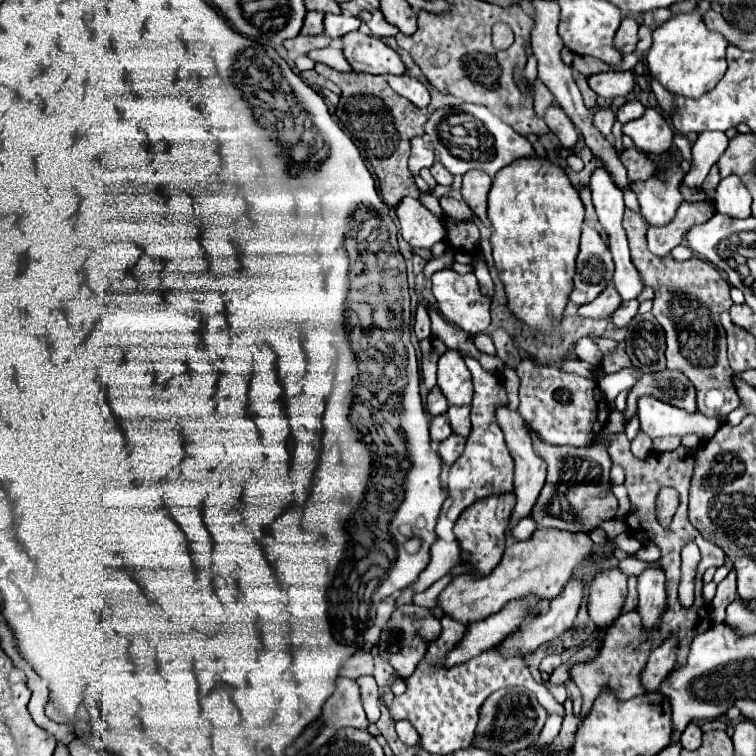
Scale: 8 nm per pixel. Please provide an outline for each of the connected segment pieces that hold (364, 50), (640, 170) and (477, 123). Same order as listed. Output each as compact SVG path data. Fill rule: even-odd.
M353 31L341 37L343 53L353 71L371 75L403 75L405 63L401 57L373 35Z
M635 147L625 149L621 155L623 165L627 167L629 173L629 181L639 181L639 179L647 179L655 173L655 163L647 159L645 153L640 152Z
M459 105L437 109L425 125L425 139L431 141L437 159L453 175L465 175L471 169L481 169L495 177L499 169L511 165L513 161L535 155L531 143L523 135L519 135L513 127L505 125L483 105Z

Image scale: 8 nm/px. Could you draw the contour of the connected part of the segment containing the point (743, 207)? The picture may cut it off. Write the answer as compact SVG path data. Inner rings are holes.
M732 174L720 181L715 189L715 211L747 219L751 215L751 195L739 177Z

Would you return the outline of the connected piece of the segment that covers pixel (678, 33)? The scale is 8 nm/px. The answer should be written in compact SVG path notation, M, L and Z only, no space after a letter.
M679 13L653 31L653 45L647 53L647 67L653 79L657 79L669 93L699 99L711 91L727 71L725 49L727 39L719 33L711 33L699 13Z

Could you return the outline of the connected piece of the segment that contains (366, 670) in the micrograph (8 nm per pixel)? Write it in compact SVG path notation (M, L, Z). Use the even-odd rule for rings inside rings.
M369 651L365 653L355 653L341 669L341 675L343 677L349 677L349 679L357 679L361 675L371 675L373 673L373 655Z

